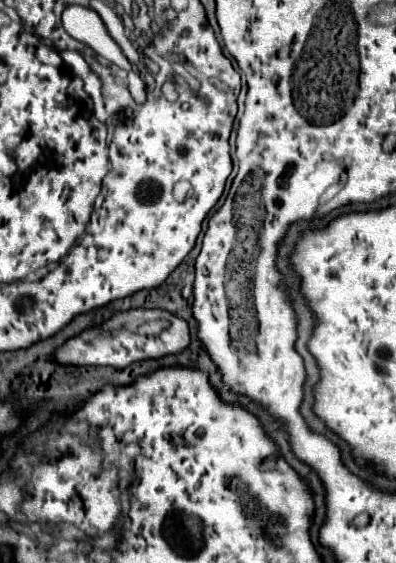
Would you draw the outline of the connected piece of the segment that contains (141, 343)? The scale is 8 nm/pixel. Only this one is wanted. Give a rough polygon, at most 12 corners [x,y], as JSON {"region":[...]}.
{"region":[[166,310],[118,312],[54,352],[74,366],[126,368],[190,344]]}

